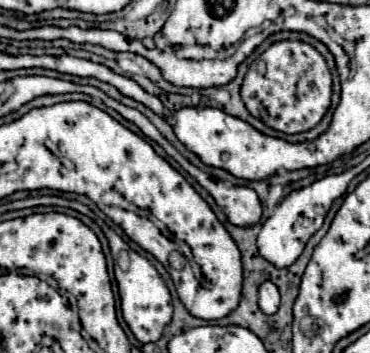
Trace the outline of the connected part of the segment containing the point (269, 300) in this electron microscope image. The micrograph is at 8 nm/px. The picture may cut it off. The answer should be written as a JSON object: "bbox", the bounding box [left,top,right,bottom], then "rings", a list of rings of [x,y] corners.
{"bbox":[259,281,279,315],"rings":[[[263,281],[259,285],[259,309],[265,315],[273,315],[279,309],[279,289],[273,281]]]}

